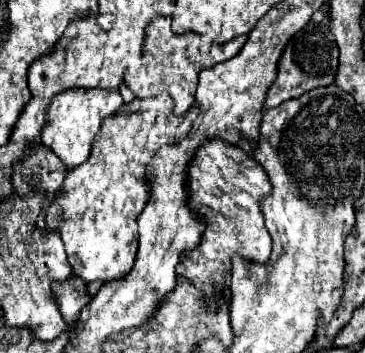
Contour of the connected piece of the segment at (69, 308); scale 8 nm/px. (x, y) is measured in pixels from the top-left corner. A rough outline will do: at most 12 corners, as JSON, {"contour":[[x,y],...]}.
{"contour":[[72,276],[52,286],[62,316],[72,324],[90,302],[86,284]]}

